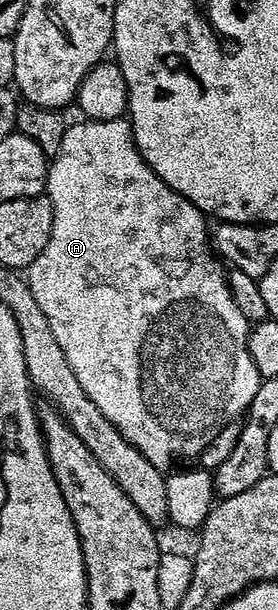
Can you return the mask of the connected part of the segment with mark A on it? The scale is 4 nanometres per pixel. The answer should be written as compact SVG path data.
M123 117L109 119L108 121L79 119L76 125L75 122L68 124L67 130L65 131L65 139L61 139L61 151L59 152L59 156L50 162L47 171L47 188L45 195L53 203L53 231L49 231L49 243L45 243L45 251L41 251L41 255L37 255L37 259L33 259L33 263L26 269L25 280L29 291L33 291L33 299L37 299L37 307L41 307L41 312L45 315L45 319L49 319L49 331L53 331L53 335L56 337L61 351L65 351L65 359L69 363L69 367L73 367L73 375L77 375L77 383L81 383L81 388L85 391L85 395L97 405L97 411L101 411L101 415L105 415L105 419L109 419L109 423L121 433L129 444L133 447L137 447L137 451L141 451L141 455L145 455L145 459L149 459L149 463L153 463L154 465L160 464L159 445L163 449L171 448L171 453L175 457L187 456L194 458L203 450L203 446L210 443L213 438L219 434L221 427L225 427L231 421L236 420L240 415L246 414L253 395L257 395L259 382L261 380L260 370L255 366L253 359L250 357L250 349L247 346L249 322L245 319L245 315L241 315L241 310L238 309L237 303L233 303L231 292L227 286L227 273L225 272L224 266L217 260L216 254L209 244L209 225L207 229L207 224L209 224L208 218L196 205L189 203L189 199L185 199L185 195L173 191L173 187L166 185L153 171L153 167L149 167L145 163L145 159L139 154L135 146L130 120L124 119Z

